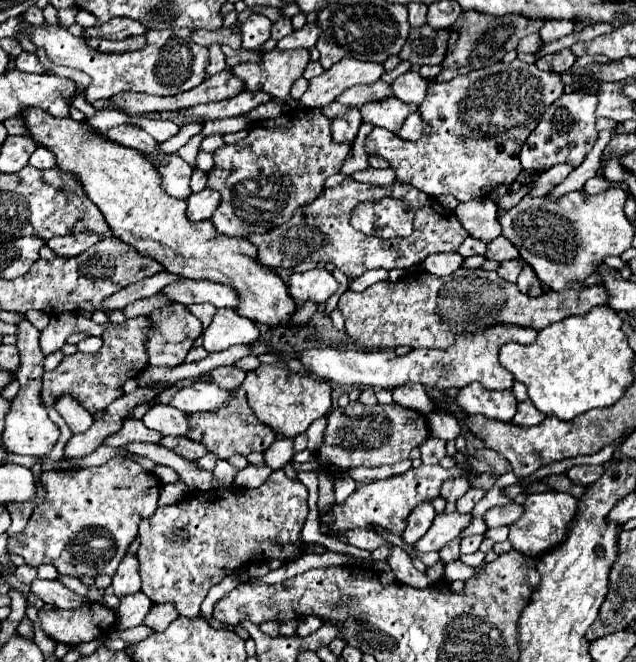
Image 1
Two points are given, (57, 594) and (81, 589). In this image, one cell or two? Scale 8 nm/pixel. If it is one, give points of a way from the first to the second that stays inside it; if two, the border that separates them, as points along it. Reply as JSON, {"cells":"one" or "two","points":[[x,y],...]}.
{"cells":"two","points":[[58,580],[63,586],[75,592],[75,594],[85,596]]}

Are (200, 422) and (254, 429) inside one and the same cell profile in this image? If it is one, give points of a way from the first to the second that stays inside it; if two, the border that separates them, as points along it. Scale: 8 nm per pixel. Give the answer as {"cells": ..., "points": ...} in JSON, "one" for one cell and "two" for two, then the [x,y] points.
{"cells":"one","points":[[228,424]]}

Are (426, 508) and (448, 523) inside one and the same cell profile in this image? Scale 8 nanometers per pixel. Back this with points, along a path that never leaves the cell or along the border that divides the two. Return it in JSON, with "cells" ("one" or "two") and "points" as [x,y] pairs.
{"cells":"two","points":[[413,545],[428,532],[437,515]]}

